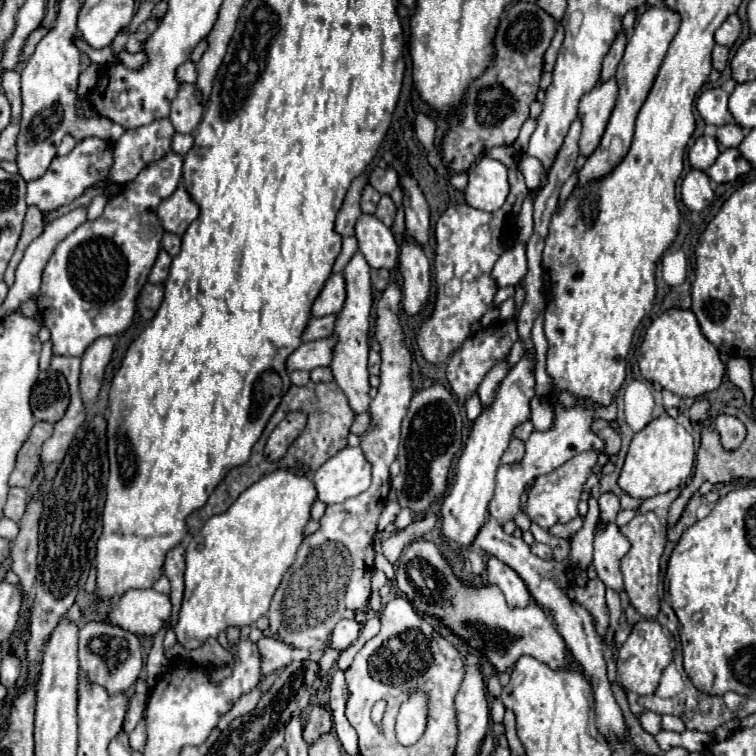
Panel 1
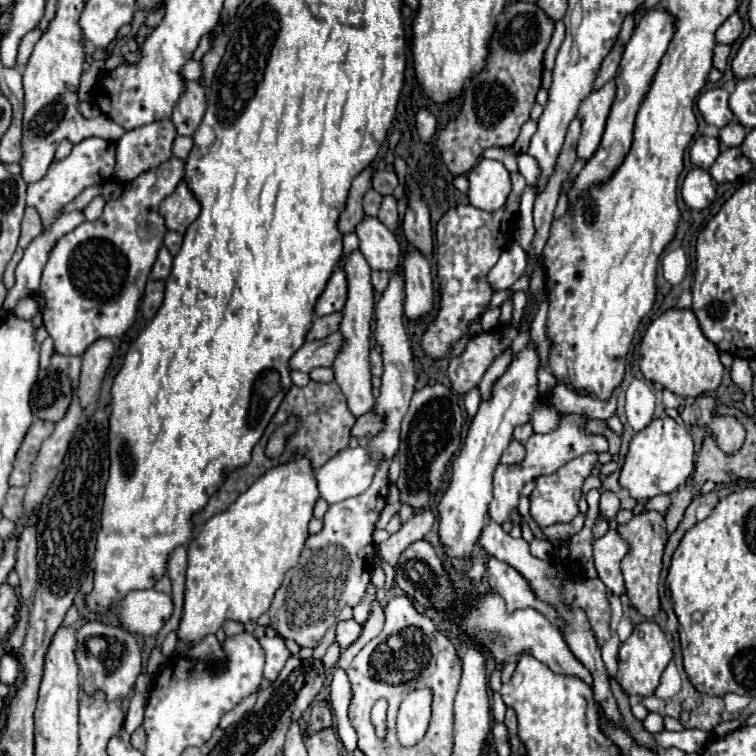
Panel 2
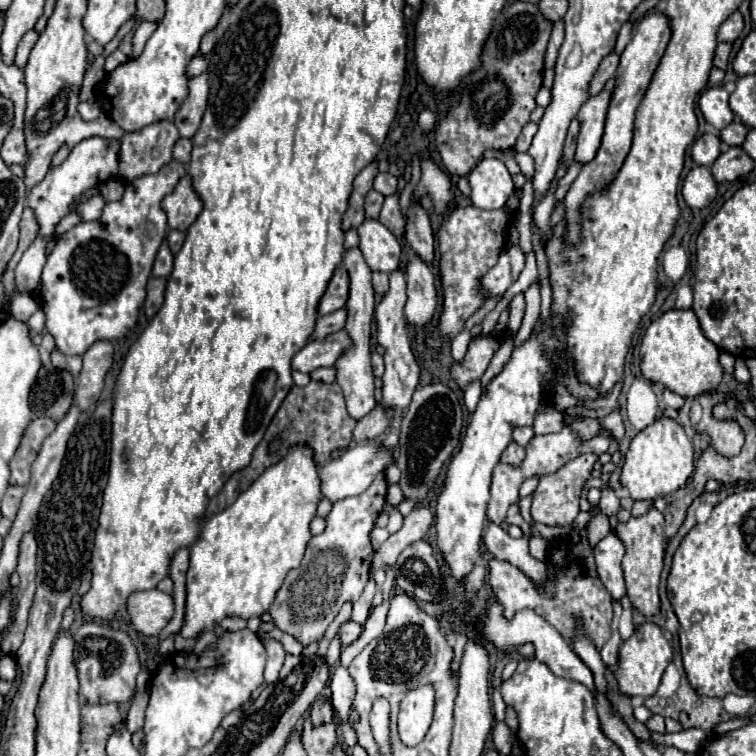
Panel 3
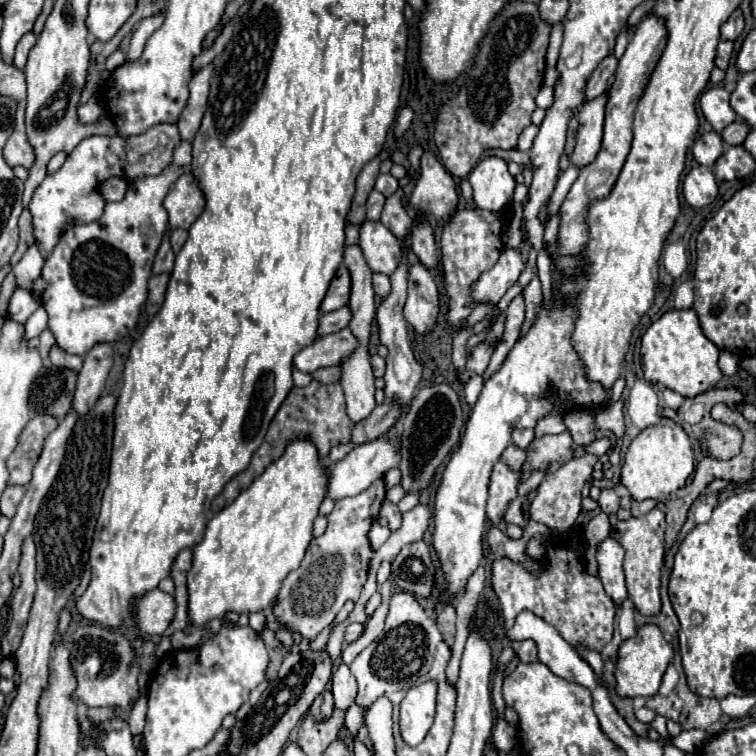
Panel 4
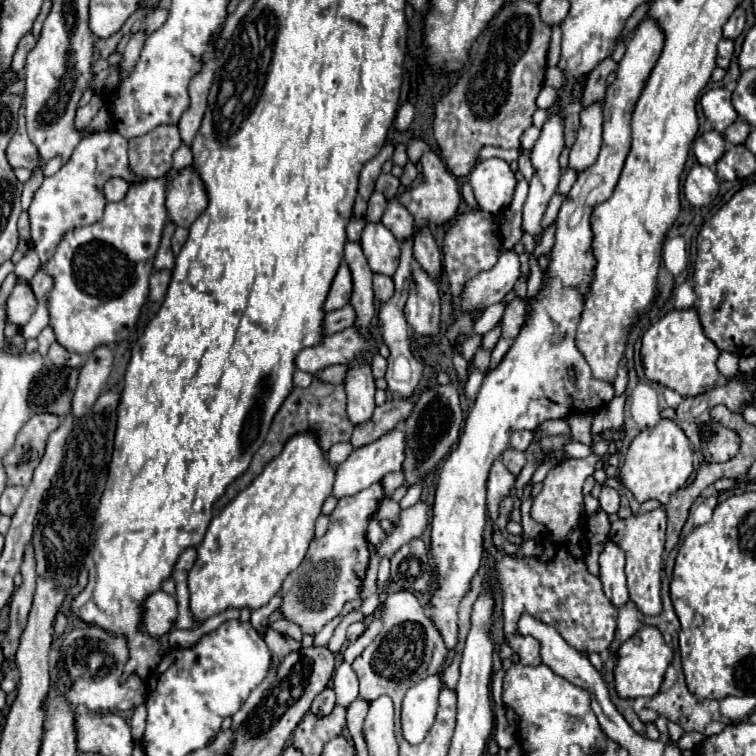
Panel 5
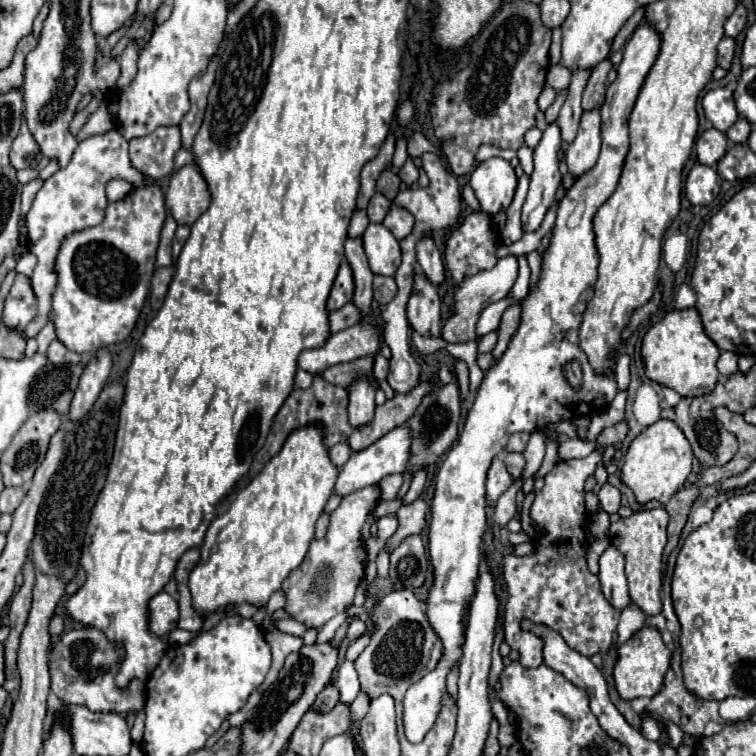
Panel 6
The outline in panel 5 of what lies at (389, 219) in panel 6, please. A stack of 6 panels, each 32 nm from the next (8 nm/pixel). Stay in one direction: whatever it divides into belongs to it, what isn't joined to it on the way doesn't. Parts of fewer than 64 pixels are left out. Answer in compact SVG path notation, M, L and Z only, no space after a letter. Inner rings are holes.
M400 186L398 194L388 200L388 206L382 214L382 224L396 236L396 240L406 240L414 234L414 218L412 214L400 204L400 194L406 190L405 186Z

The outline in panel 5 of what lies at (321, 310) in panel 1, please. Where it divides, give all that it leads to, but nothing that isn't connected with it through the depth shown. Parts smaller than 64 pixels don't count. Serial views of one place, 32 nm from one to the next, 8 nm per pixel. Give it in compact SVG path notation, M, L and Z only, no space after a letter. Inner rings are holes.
M342 262L336 272L336 278L332 280L330 292L326 296L324 312L332 312L332 310L346 306L350 302L350 294L352 294L352 276L350 276L348 266Z

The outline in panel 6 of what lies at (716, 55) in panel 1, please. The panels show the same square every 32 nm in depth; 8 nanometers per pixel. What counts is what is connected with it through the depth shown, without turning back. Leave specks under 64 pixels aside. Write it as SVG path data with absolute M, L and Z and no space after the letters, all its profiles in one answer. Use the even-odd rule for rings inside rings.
M722 38L718 44L718 66L728 70L732 56L734 56L734 38Z

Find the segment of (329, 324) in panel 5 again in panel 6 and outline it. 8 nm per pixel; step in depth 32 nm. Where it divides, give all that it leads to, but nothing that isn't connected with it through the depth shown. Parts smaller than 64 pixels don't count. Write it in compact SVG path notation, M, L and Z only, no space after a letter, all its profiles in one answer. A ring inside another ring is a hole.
M352 302L346 304L344 308L334 310L334 312L328 314L328 326L330 326L332 334L340 332L340 330L344 330L348 326L354 326L358 322L360 322L360 310Z

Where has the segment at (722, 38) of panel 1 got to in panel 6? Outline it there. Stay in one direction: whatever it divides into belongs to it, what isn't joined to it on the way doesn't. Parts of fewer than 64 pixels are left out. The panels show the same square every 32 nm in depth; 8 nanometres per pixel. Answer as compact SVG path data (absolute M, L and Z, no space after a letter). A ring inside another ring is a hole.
M738 4L734 14L724 24L724 36L736 38L744 30L744 26L746 26L746 8L742 4Z

